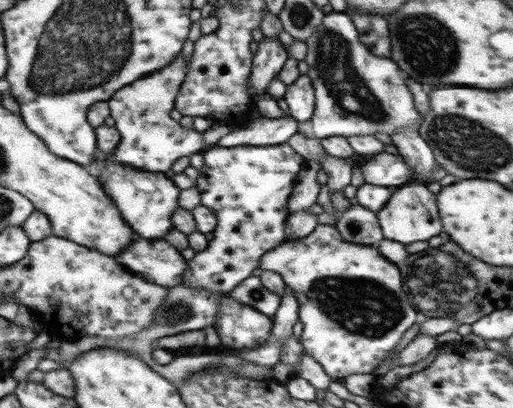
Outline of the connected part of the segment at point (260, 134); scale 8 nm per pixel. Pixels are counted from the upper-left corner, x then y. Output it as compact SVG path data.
M291 115L283 118L263 118L246 126L246 130L236 130L230 136L222 137L218 146L224 148L245 147L246 144L254 147L272 147L284 144L299 133L298 120Z

